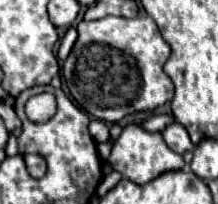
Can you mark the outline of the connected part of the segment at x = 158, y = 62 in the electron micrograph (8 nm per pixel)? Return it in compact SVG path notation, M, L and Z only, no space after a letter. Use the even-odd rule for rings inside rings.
M103 17L97 21L81 21L77 31L79 37L65 59L63 75L75 103L91 117L117 123L125 115L153 111L173 99L173 83L163 71L171 49L151 17Z

